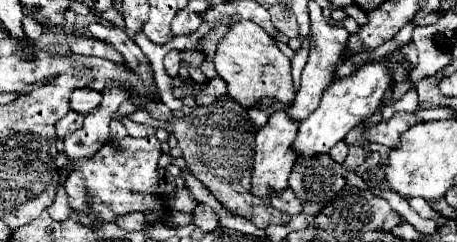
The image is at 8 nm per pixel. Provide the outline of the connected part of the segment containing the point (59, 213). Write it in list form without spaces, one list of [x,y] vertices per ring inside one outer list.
[[[65,186],[57,188],[57,198],[55,202],[47,208],[47,212],[51,214],[51,218],[55,220],[67,220],[71,216],[71,208],[67,206],[67,194],[65,194]]]

